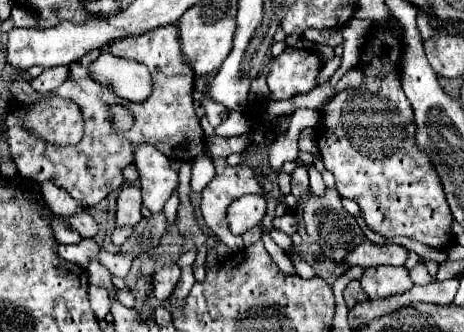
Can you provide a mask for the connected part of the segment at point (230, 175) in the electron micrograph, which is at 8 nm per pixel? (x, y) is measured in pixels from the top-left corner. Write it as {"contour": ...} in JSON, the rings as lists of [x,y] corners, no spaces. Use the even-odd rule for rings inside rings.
{"contour":[[[211,158],[213,166],[215,166],[215,176],[213,180],[207,184],[207,192],[201,192],[201,212],[203,212],[203,218],[205,218],[205,224],[207,228],[223,242],[227,244],[229,248],[233,250],[241,250],[243,248],[243,238],[241,236],[235,236],[231,234],[229,226],[227,226],[227,208],[233,200],[237,200],[239,196],[245,196],[245,194],[261,194],[263,188],[261,184],[257,182],[257,174],[253,172],[253,168],[249,166],[229,166],[225,162],[225,158]]]}

